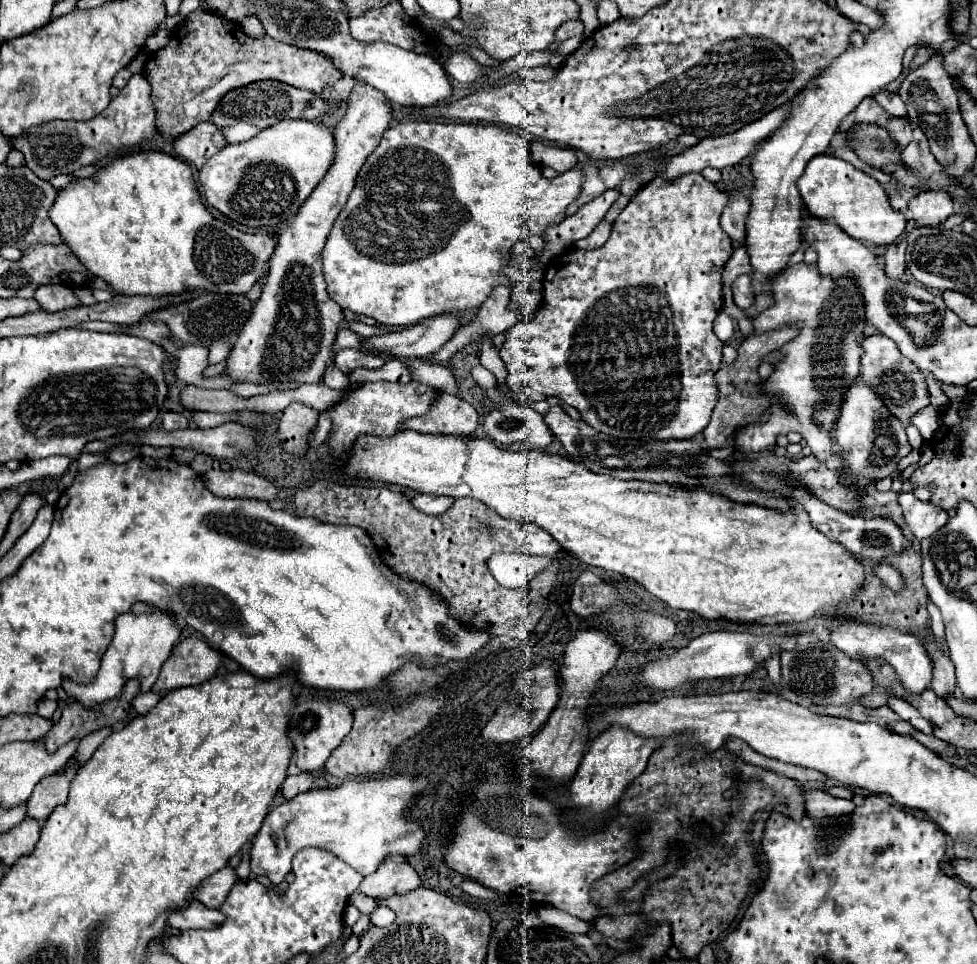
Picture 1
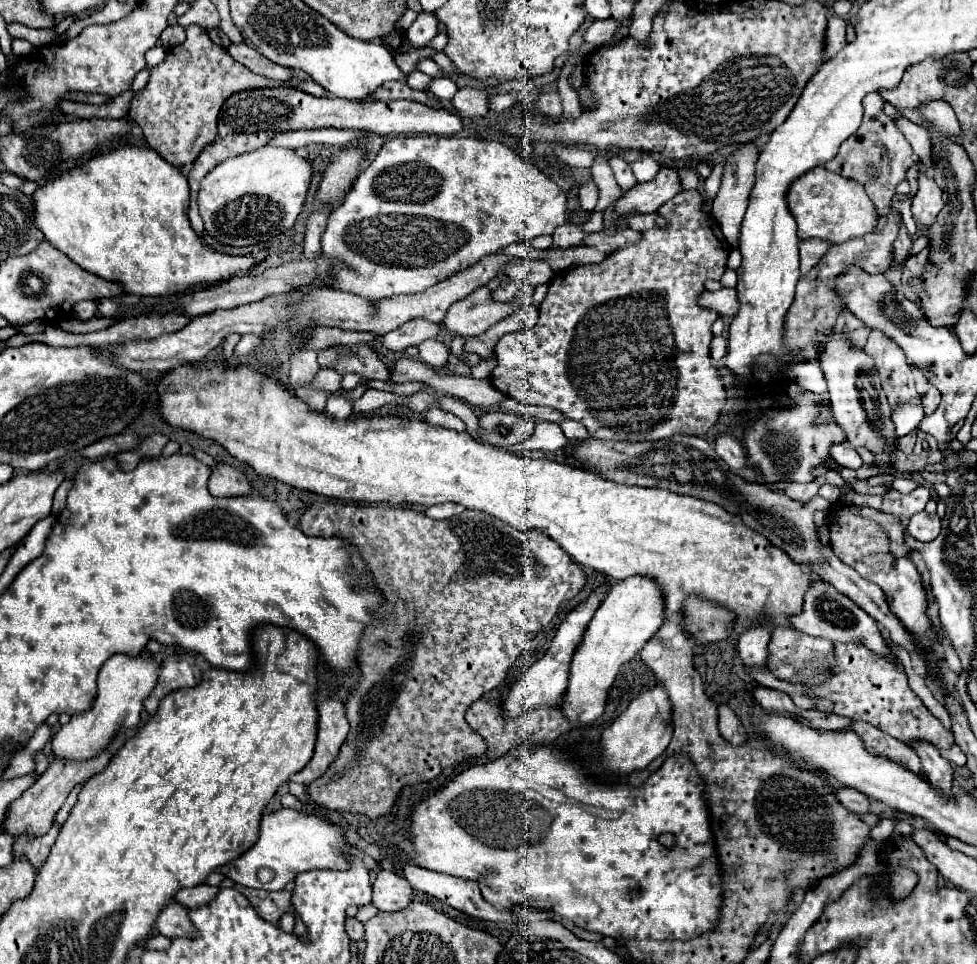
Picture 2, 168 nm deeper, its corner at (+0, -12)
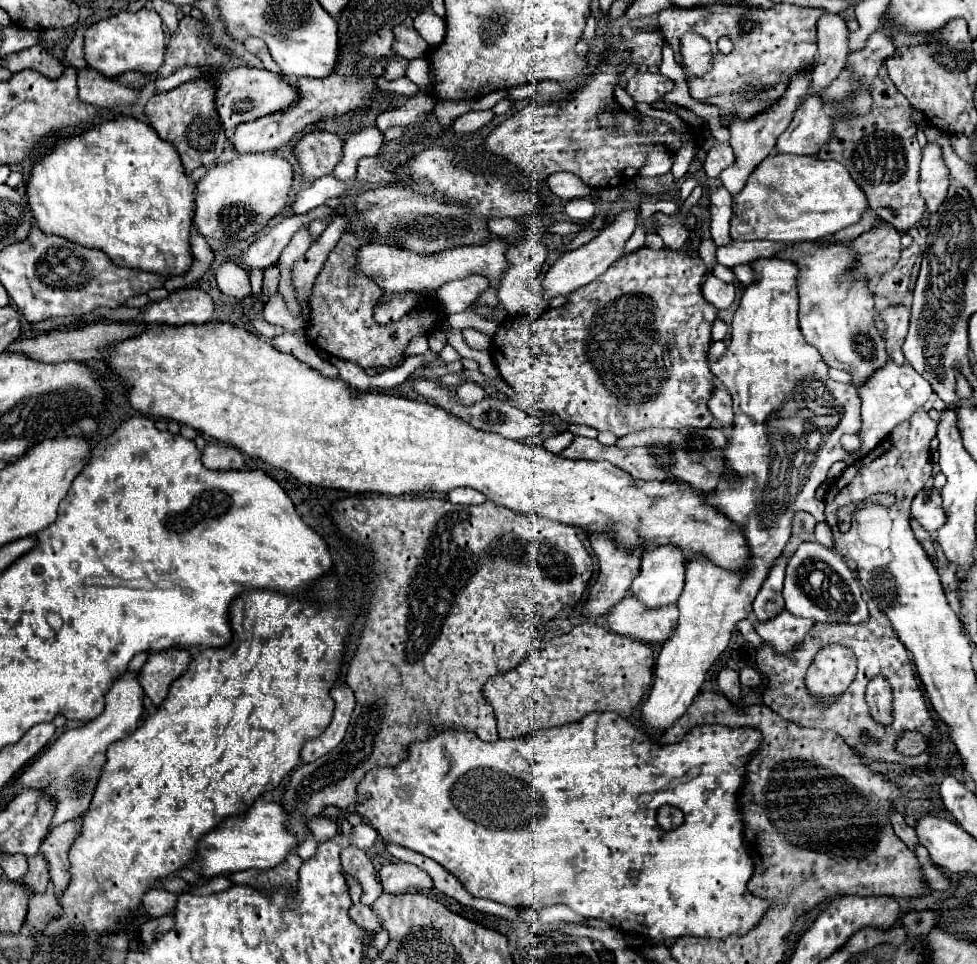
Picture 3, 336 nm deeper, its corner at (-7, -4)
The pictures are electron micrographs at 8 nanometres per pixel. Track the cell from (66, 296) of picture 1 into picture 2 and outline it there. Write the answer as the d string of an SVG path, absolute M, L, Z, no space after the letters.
M79 302L73 306L73 316L77 320L89 320L95 316L95 310L97 310L95 302Z

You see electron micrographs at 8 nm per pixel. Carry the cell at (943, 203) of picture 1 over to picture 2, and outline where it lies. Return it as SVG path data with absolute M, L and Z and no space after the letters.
M921 176L919 190L913 196L913 216L921 228L929 228L943 208L943 196L933 178Z

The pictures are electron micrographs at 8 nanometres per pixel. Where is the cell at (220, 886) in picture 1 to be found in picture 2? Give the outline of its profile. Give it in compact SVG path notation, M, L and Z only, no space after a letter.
M199 884L193 888L181 888L177 892L177 902L181 902L183 906L193 910L193 908L199 908L199 906L211 902L219 890L221 890L219 886L209 886L209 884Z

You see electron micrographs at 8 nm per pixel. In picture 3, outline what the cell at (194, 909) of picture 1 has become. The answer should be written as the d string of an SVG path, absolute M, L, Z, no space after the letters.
M154 886L154 888L150 888L150 890L142 896L142 906L144 906L144 910L148 912L148 916L160 918L160 916L166 916L166 914L172 914L172 912L174 912L176 900L178 900L176 894L170 894L170 892L166 892L164 888Z

